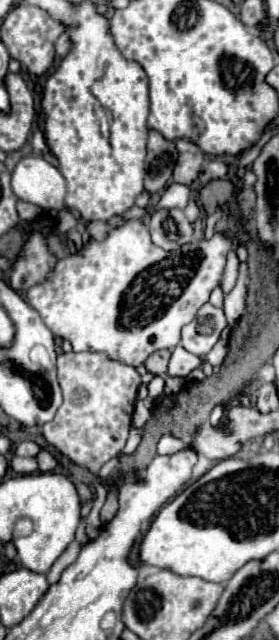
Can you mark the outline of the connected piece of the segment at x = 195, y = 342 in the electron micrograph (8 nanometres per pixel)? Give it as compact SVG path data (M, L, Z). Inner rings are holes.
M205 303L197 317L183 327L181 345L195 355L207 355L213 345L219 341L221 331L225 329L227 321L223 315L223 309L213 307L211 303Z

